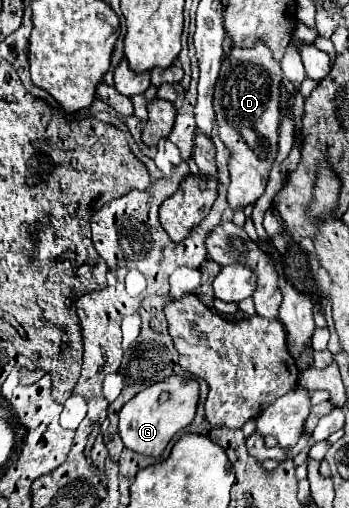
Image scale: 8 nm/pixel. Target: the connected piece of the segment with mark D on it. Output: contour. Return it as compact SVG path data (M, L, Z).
M264 43L254 49L232 49L230 57L222 61L216 91L214 111L220 139L232 151L228 205L238 211L254 203L266 187L270 167L278 153L278 123L280 123L280 63L272 59L272 53Z

